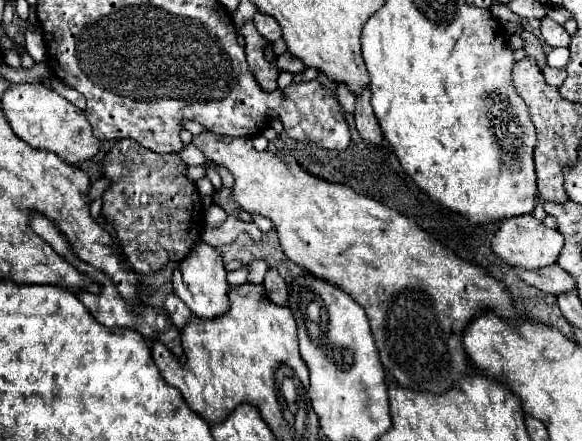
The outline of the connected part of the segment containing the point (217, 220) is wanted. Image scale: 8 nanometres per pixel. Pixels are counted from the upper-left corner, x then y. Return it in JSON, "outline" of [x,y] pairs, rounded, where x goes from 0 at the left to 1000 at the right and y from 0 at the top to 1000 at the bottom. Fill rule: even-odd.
{"outline":[[[363,463],[352,476],[352,503],[356,503],[356,512],[376,512],[387,494],[390,494],[390,481],[380,467],[373,467],[373,463]]]}

